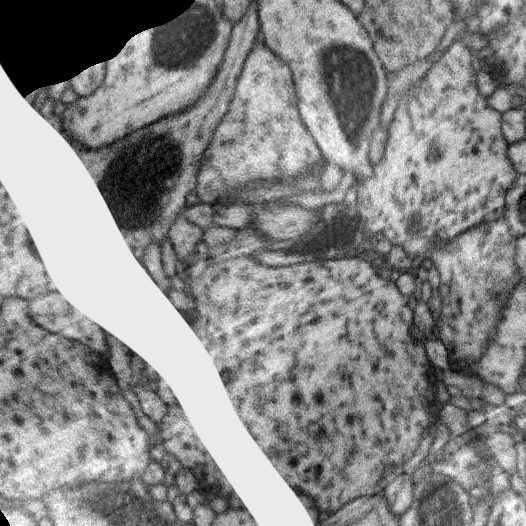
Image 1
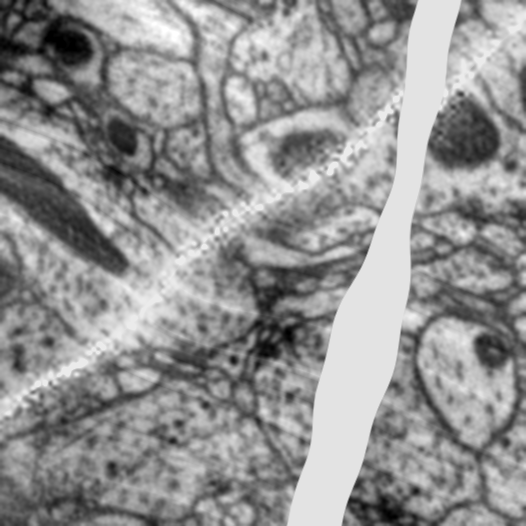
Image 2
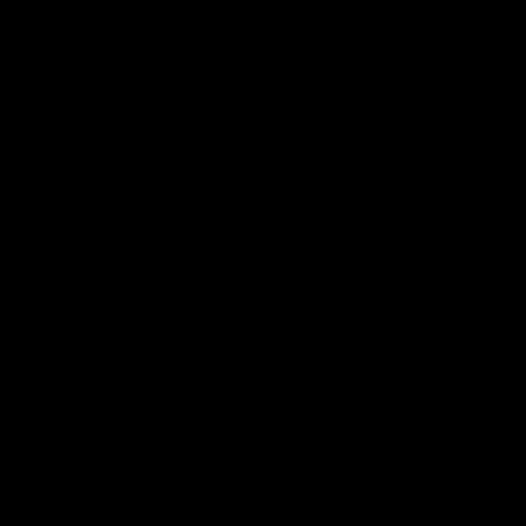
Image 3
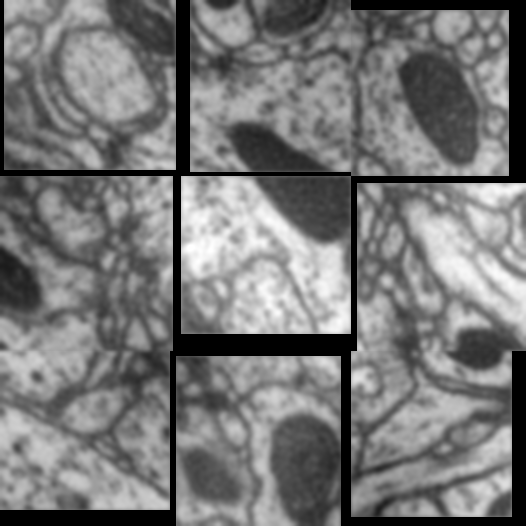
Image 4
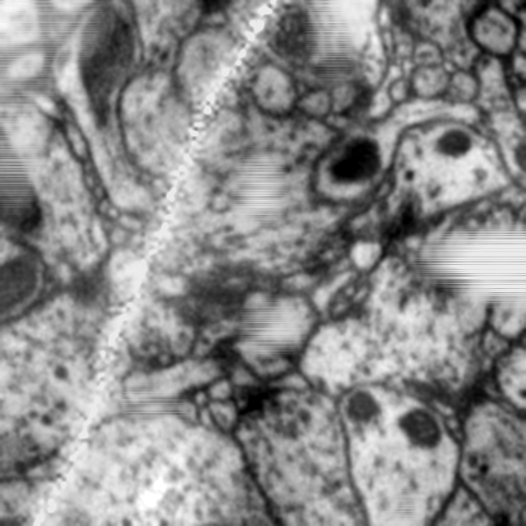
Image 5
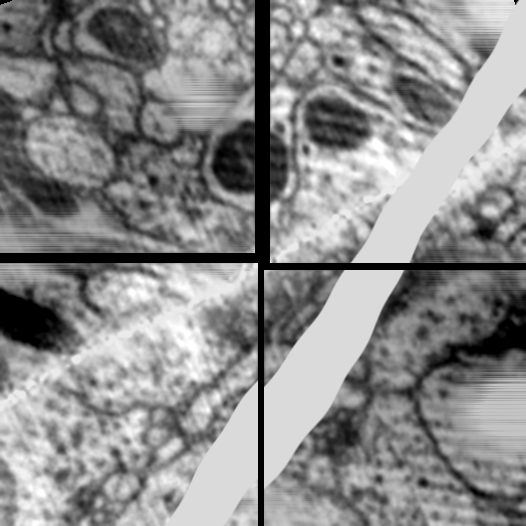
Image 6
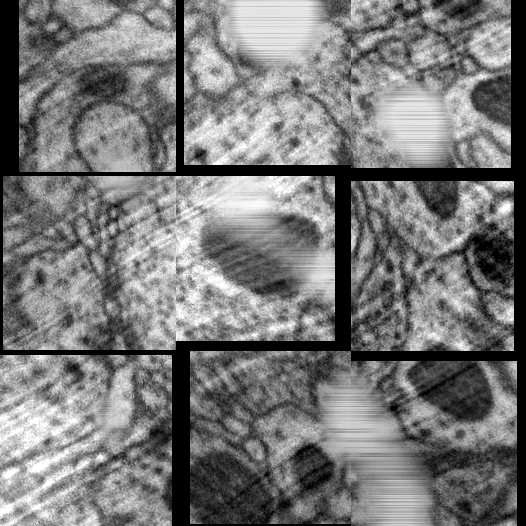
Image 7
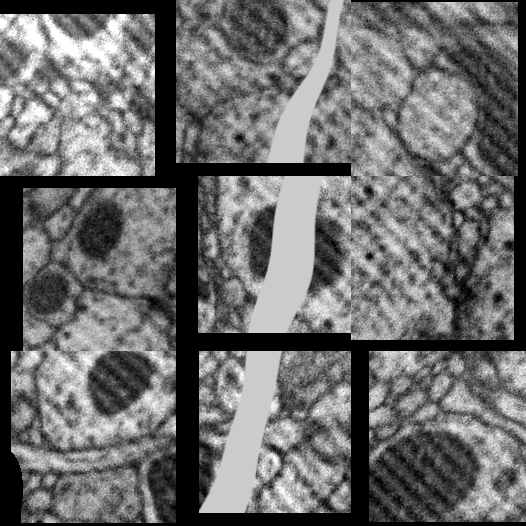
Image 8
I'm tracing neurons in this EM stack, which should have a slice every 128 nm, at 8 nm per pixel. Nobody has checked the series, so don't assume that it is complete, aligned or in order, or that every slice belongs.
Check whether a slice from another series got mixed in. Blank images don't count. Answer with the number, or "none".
none

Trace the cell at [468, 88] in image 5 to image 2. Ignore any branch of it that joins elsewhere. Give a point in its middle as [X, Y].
[373, 87]

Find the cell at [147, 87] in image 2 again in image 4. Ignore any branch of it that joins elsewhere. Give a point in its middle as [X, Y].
[105, 74]

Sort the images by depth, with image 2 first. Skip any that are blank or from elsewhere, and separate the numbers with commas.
2, 6, 5, 1, 8, 7, 4

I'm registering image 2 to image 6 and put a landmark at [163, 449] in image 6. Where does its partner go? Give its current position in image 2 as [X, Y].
[148, 372]

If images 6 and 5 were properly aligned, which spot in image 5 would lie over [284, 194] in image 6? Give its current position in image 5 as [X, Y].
[366, 195]

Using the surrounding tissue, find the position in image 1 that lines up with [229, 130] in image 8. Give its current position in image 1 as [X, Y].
[417, 412]

